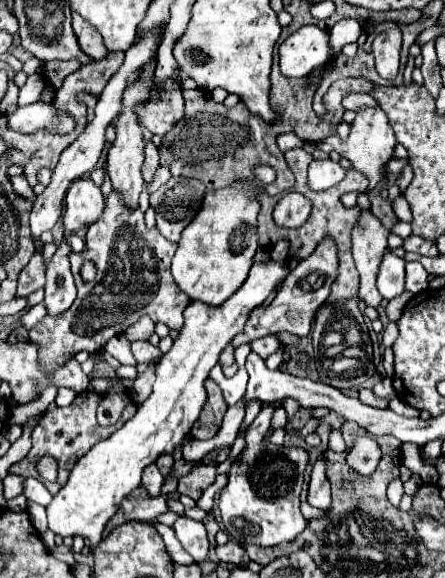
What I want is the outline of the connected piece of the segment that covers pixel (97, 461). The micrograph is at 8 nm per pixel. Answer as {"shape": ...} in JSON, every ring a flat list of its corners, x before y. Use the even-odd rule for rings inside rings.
{"shape":[[285,261,257,263,251,267,251,273,243,287,221,307,211,307,201,301,189,303,189,307,185,309,185,325,179,337,175,339,171,351,157,363,157,379,149,399,137,405,133,419,129,419,109,439,93,445,81,457,81,461,73,465,67,485,53,497,51,507,47,507,49,527,57,535,83,535,91,541,91,545,97,545,101,541,101,533,109,519,117,513,121,501,141,485,145,467,155,463,165,453,173,455,175,449,183,443,185,435,199,419,199,413,207,401,203,383,209,377,209,371,217,365,219,353,245,325,245,317,249,317,255,307,263,305,263,301,275,287,281,287,285,275,289,275]]}

